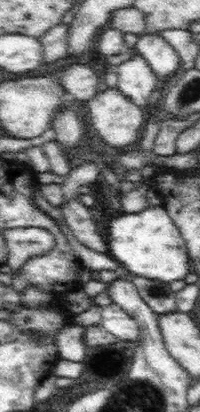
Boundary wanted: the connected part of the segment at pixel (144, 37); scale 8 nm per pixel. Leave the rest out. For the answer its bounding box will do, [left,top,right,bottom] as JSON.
[136,34,182,76]

